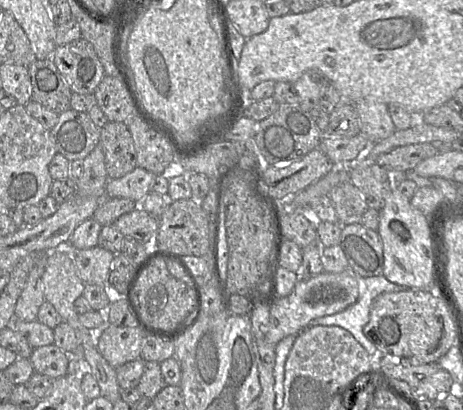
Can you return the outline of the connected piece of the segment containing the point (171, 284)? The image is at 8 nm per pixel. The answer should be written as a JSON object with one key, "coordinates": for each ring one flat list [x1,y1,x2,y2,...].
{"coordinates":[[157,258,142,272,132,290,132,300,146,325,165,332,175,332,195,310,195,293,190,284,174,277,164,260]]}

